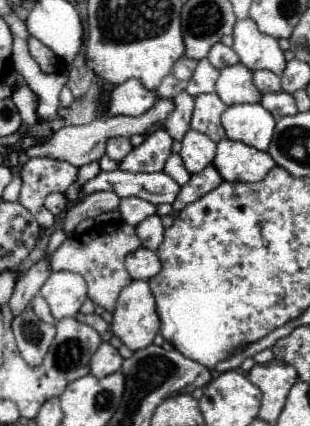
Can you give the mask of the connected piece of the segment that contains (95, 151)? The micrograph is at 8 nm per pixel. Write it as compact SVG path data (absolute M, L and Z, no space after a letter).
M158 100L142 116L114 116L110 120L96 118L94 122L84 124L84 126L64 126L56 134L52 134L46 144L32 146L26 154L30 158L34 158L34 156L50 156L50 158L56 158L56 160L66 160L66 162L70 162L70 164L74 164L74 166L80 168L84 164L100 160L104 156L104 152L106 152L106 140L110 136L126 136L126 138L130 138L132 134L144 134L152 124L166 120L166 112L170 112L170 100Z

